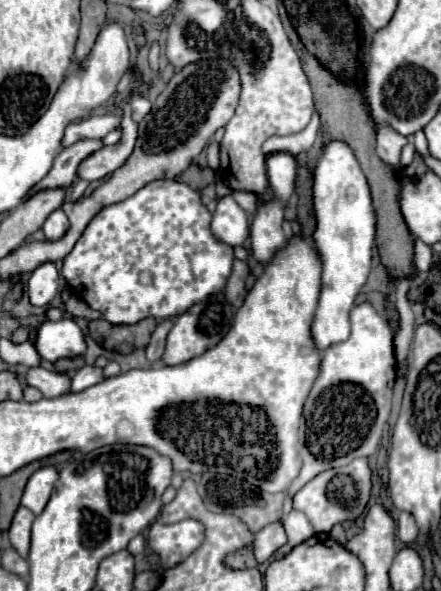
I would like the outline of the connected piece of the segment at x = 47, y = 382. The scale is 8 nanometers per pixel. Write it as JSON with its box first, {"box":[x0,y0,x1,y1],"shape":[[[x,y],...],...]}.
{"box":[26,368,70,398],"shape":[[[30,368],[26,374],[28,386],[38,388],[44,398],[56,398],[68,392],[70,386],[70,374],[58,374],[58,372],[48,372],[44,368]]]}

